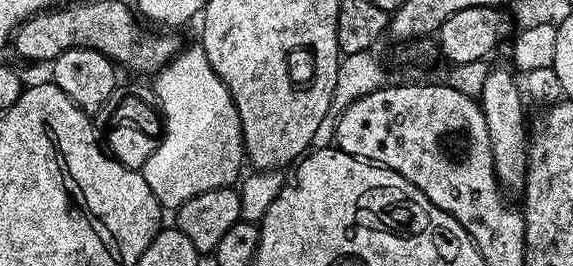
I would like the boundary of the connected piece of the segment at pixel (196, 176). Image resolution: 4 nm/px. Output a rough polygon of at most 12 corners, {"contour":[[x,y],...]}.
{"contour":[[202,46],[154,73],[163,135],[141,169],[177,210],[245,168]]}

